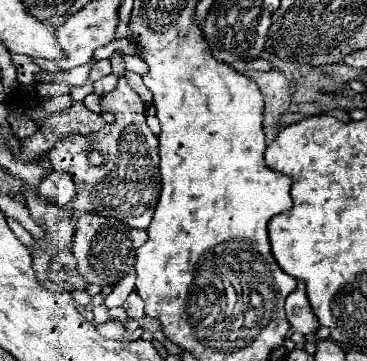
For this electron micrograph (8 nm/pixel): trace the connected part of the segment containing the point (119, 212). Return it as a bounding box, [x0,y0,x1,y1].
[50,78,160,228]

